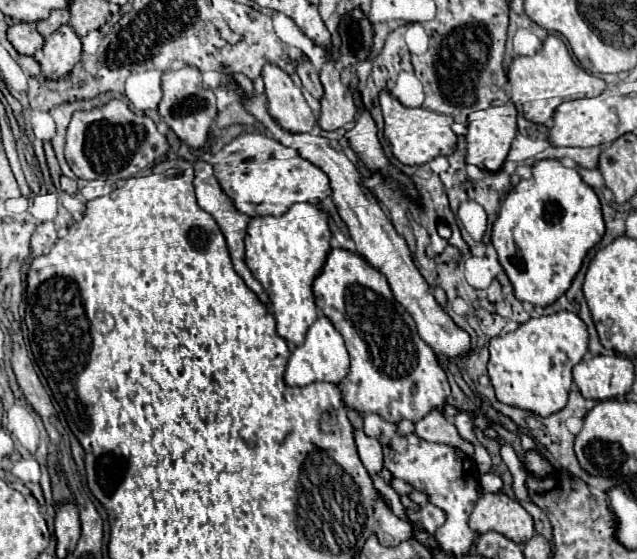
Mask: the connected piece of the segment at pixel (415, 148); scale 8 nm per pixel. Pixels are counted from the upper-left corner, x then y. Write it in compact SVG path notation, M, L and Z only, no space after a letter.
M388 90L380 94L380 108L384 114L384 136L390 142L390 150L394 158L402 164L426 164L436 156L450 156L456 148L456 134L452 132L452 116L438 114L426 108L406 108Z

